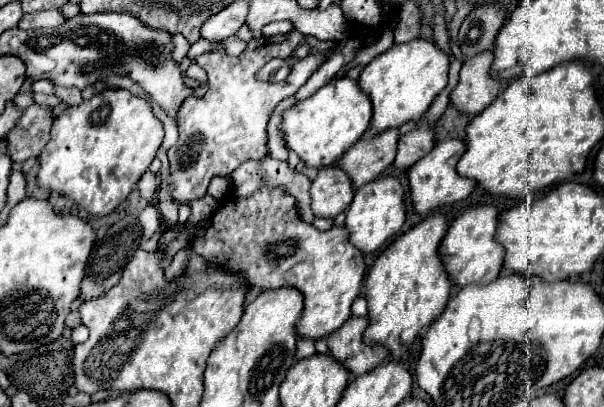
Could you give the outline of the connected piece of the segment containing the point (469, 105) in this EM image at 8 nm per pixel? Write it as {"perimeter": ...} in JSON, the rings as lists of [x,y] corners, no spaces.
{"perimeter":[[[492,52],[472,56],[462,64],[458,86],[450,92],[450,104],[466,116],[480,114],[500,92],[500,82],[490,76]]]}

